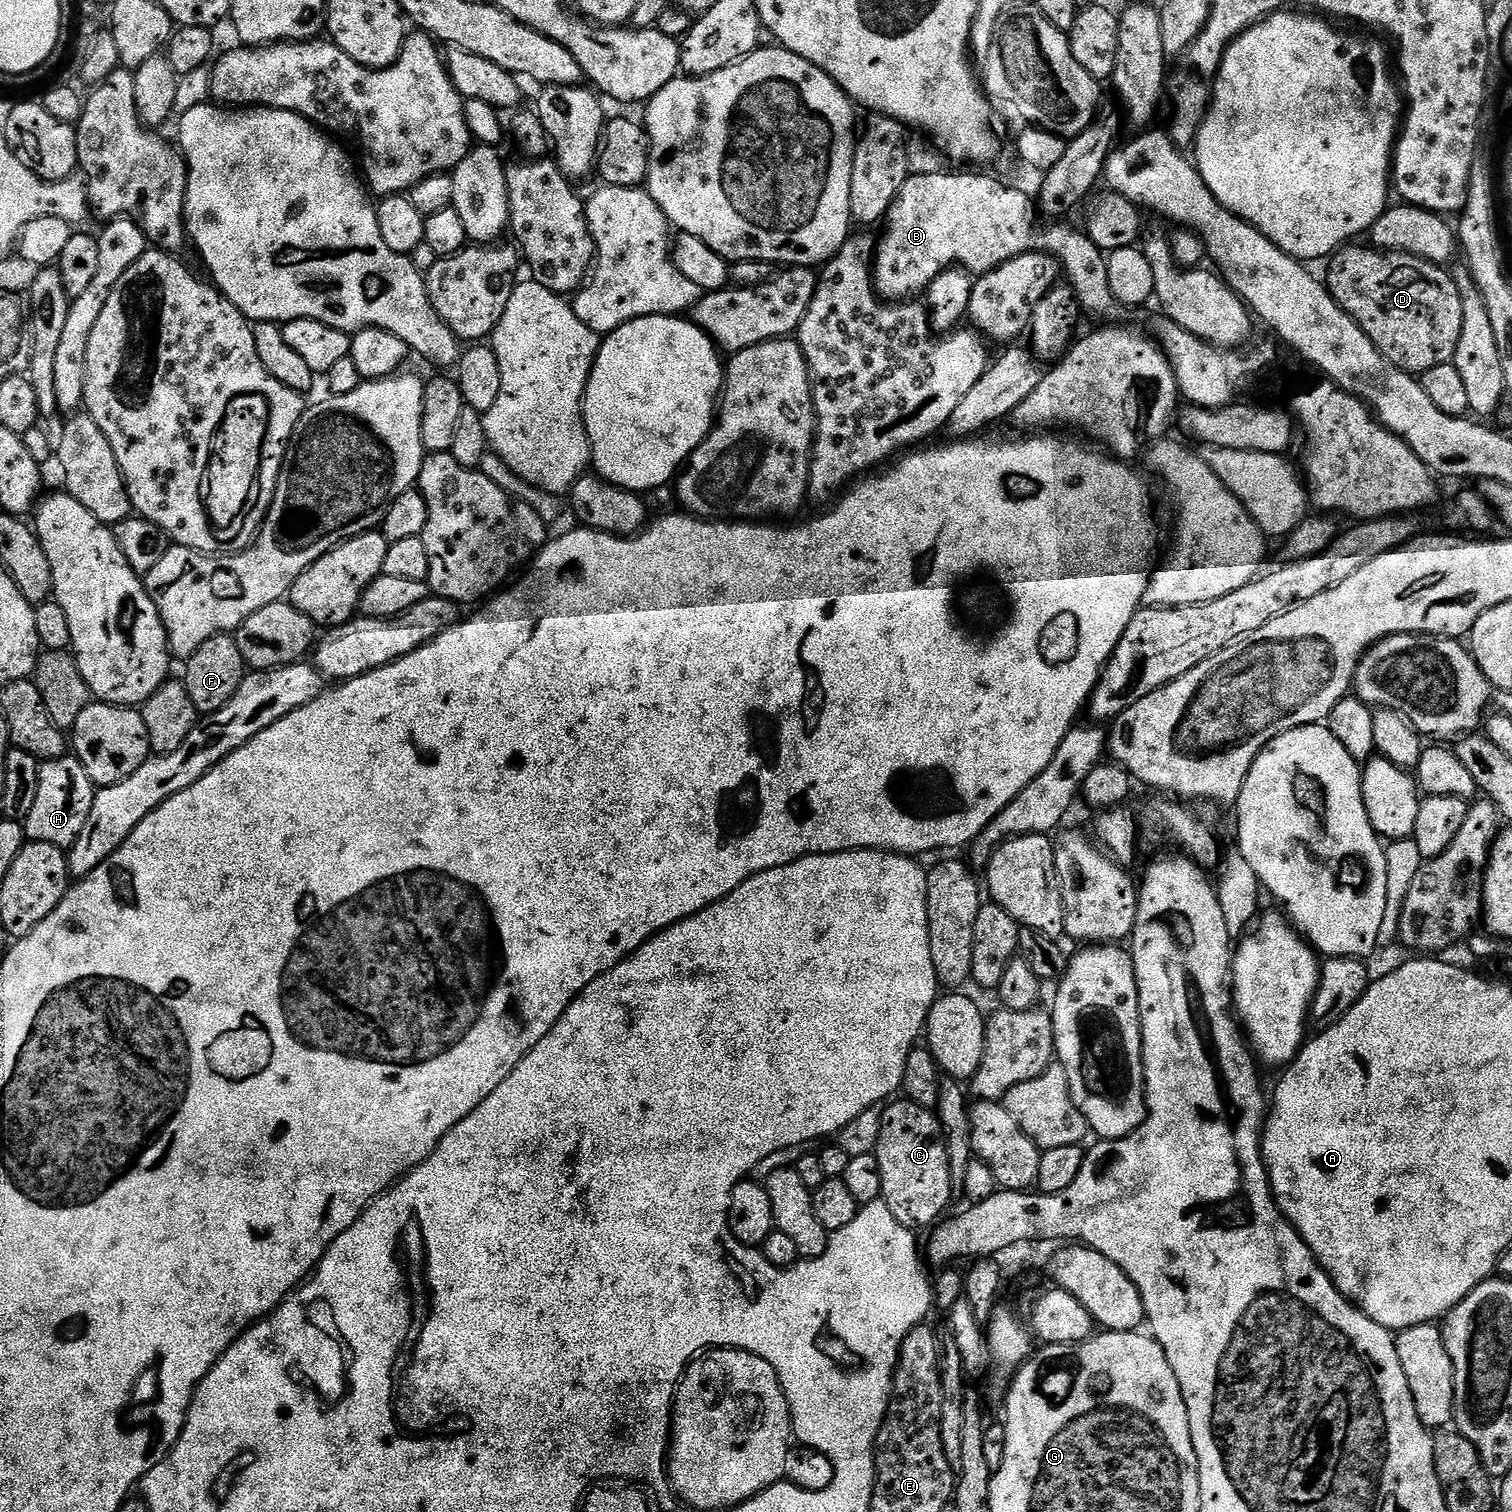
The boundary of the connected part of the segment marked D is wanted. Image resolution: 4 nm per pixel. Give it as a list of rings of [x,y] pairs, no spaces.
[[[1344,246],[1327,261],[1326,287],[1338,306],[1362,326],[1374,346],[1395,368],[1422,374],[1455,361],[1458,338],[1462,338],[1462,298],[1456,277],[1447,267],[1431,264],[1405,252],[1385,252],[1375,246],[1352,248]]]

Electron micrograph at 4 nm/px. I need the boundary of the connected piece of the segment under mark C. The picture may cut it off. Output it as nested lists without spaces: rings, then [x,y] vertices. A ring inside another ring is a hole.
[[[907,1098],[893,1099],[884,1108],[882,1130],[878,1134],[874,1155],[878,1158],[878,1170],[882,1170],[881,1197],[886,1206],[890,1206],[890,1214],[894,1214],[894,1218],[898,1218],[902,1226],[913,1230],[921,1230],[920,1228],[924,1227],[927,1229],[947,1213],[944,1211],[947,1210],[948,1203],[954,1200],[950,1162],[947,1160],[947,1142],[944,1139],[943,1126],[933,1109],[924,1108]]]

